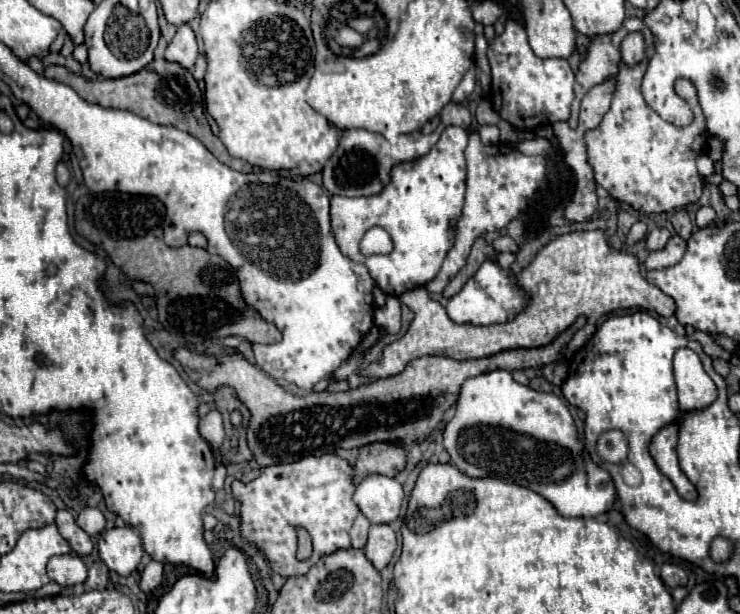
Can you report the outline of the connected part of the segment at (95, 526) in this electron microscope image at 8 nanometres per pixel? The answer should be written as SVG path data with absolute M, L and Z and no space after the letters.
M88 506L78 514L78 520L76 522L90 536L102 534L104 532L104 526L106 526L106 520L104 520L102 512L98 508L88 508Z

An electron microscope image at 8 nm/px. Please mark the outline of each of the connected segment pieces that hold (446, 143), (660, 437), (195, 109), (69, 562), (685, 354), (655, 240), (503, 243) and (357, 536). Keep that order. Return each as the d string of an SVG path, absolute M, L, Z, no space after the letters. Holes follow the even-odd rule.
M448 126L442 134L436 146L432 150L412 162L400 162L392 168L390 172L390 182L382 188L380 194L374 196L360 196L360 198L344 198L344 196L332 196L330 206L332 206L332 230L336 234L336 242L348 258L354 262L360 262L368 268L372 280L376 286L386 292L388 296L400 296L412 288L428 284L438 272L440 266L452 248L452 236L448 232L448 224L454 222L460 216L462 204L464 204L464 192L466 192L466 162L464 162L464 150L468 144L468 132L458 126ZM372 226L384 228L392 242L394 250L384 256L362 256L358 250L358 244L364 236L366 230Z
M670 424L664 426L652 440L648 446L650 456L654 458L658 470L670 478L670 482L674 484L676 492L684 498L684 500L696 500L698 492L692 486L692 482L684 476L684 472L678 466L678 456L676 456L676 440L678 440L678 426Z
M154 58L148 66L144 66L142 70L124 76L124 78L116 78L116 80L88 80L84 76L78 76L74 72L70 72L64 66L46 66L44 68L44 76L46 78L54 78L62 84L72 86L80 98L84 98L86 102L92 104L100 104L104 108L118 108L118 110L128 110L136 116L142 116L154 124L164 124L164 126L174 126L180 128L184 132L190 132L194 138L198 138L220 162L224 162L226 166L238 170L238 172L250 172L252 166L244 160L236 160L232 158L224 144L218 140L218 136L212 134L210 124L206 130L206 114L204 114L204 98L202 92L198 88L198 82L194 80L194 76L190 74L190 70L182 68L176 62L168 62L164 58Z
M62 554L50 558L46 570L48 578L60 586L76 586L86 580L86 566L76 554Z
M682 348L674 354L674 378L678 384L678 400L682 410L700 410L717 397L713 380L704 372L700 358Z
M654 228L648 236L646 236L646 250L654 252L654 250L662 250L668 240L672 238L672 234L666 228Z
M502 236L502 238L494 240L492 246L494 246L496 252L518 252L518 244L508 236Z
M358 514L358 518L354 520L354 526L350 530L350 536L352 536L352 548L364 548L366 546L366 536L368 536L368 528L370 528L370 522L364 514Z

